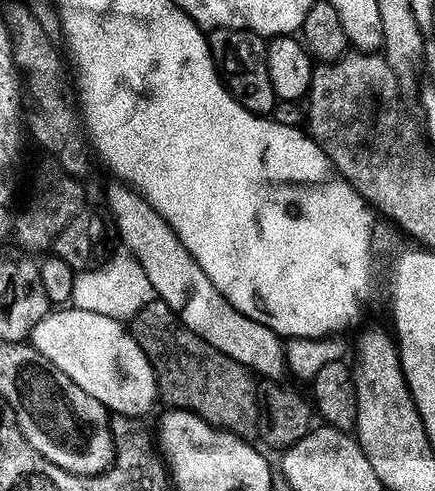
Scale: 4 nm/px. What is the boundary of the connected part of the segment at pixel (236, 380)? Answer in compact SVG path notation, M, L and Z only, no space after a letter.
M154 298L149 304L139 309L137 315L131 319L131 330L135 341L143 349L153 366L153 372L157 375L157 386L162 400L169 402L168 406L173 409L184 409L197 415L213 428L221 428L224 431L245 437L248 431L258 426L259 423L259 387L255 380L254 372L250 371L239 361L219 353L203 337L191 333L179 321L179 317L168 307L163 300Z

